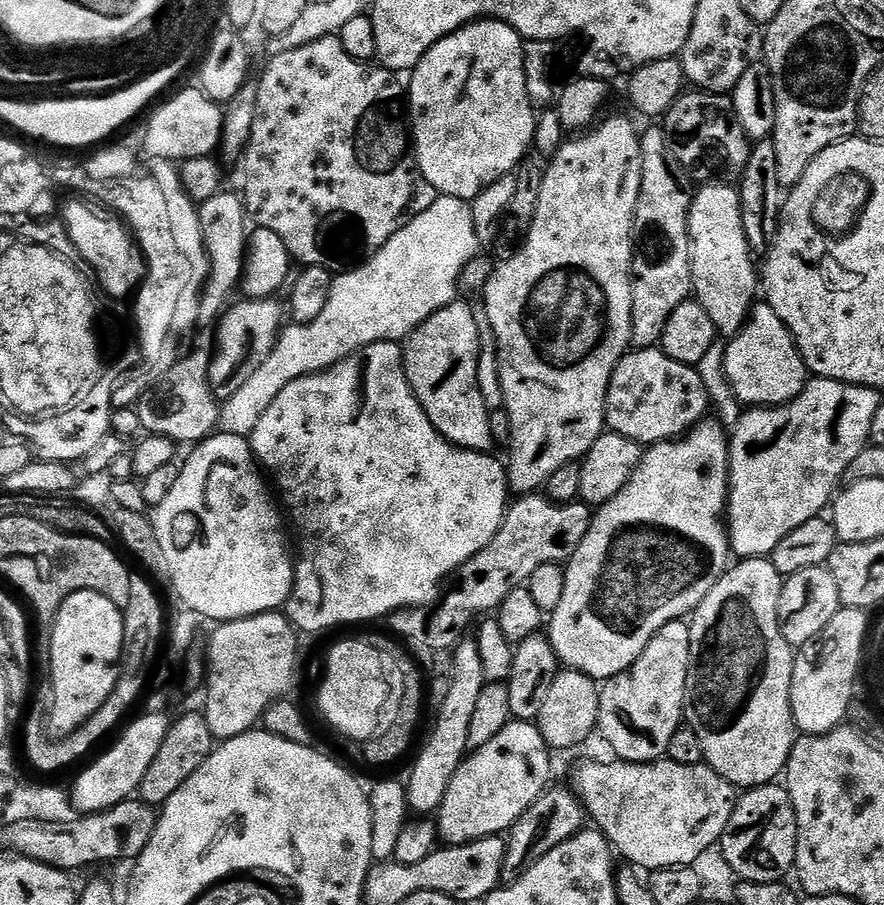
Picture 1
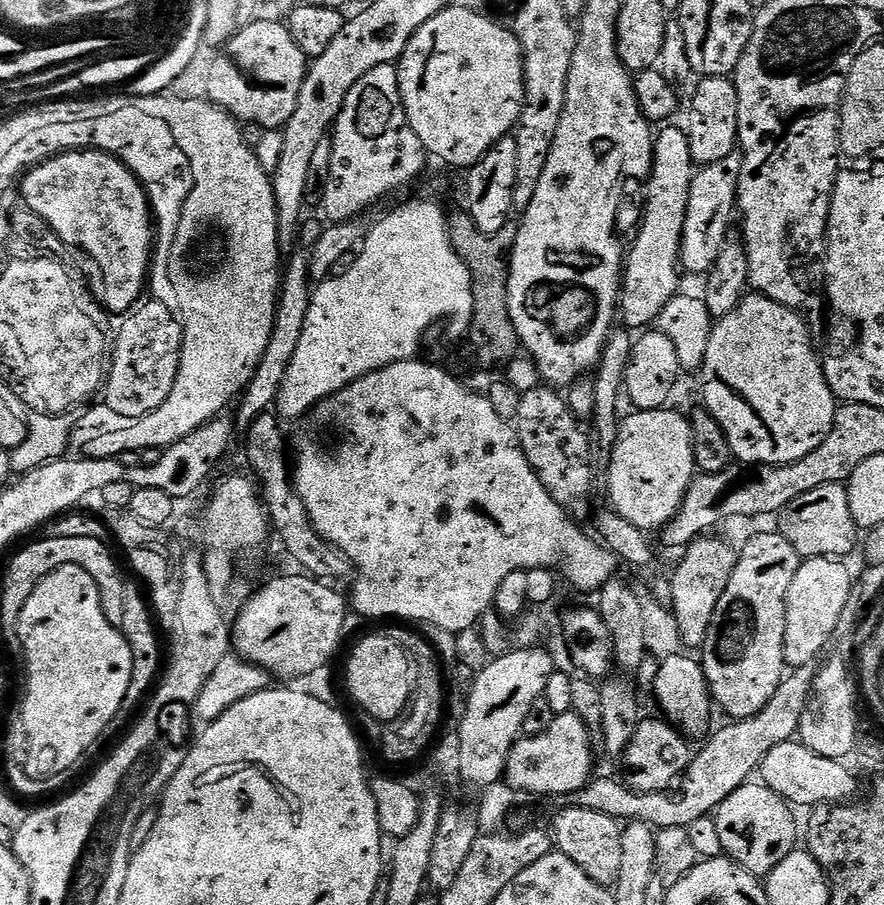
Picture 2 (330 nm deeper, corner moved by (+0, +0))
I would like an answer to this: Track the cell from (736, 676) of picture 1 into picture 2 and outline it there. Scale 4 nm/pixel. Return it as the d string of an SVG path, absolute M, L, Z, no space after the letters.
M779 531L760 532L752 536L739 549L734 566L734 574L730 574L730 582L718 598L718 606L710 618L710 630L704 639L702 663L704 676L708 680L708 691L712 699L722 711L733 721L750 719L759 714L774 697L775 691L786 677L784 662L784 611L786 610L786 594L790 590L790 582L794 582L794 574L798 574L798 566L802 557L786 542Z

